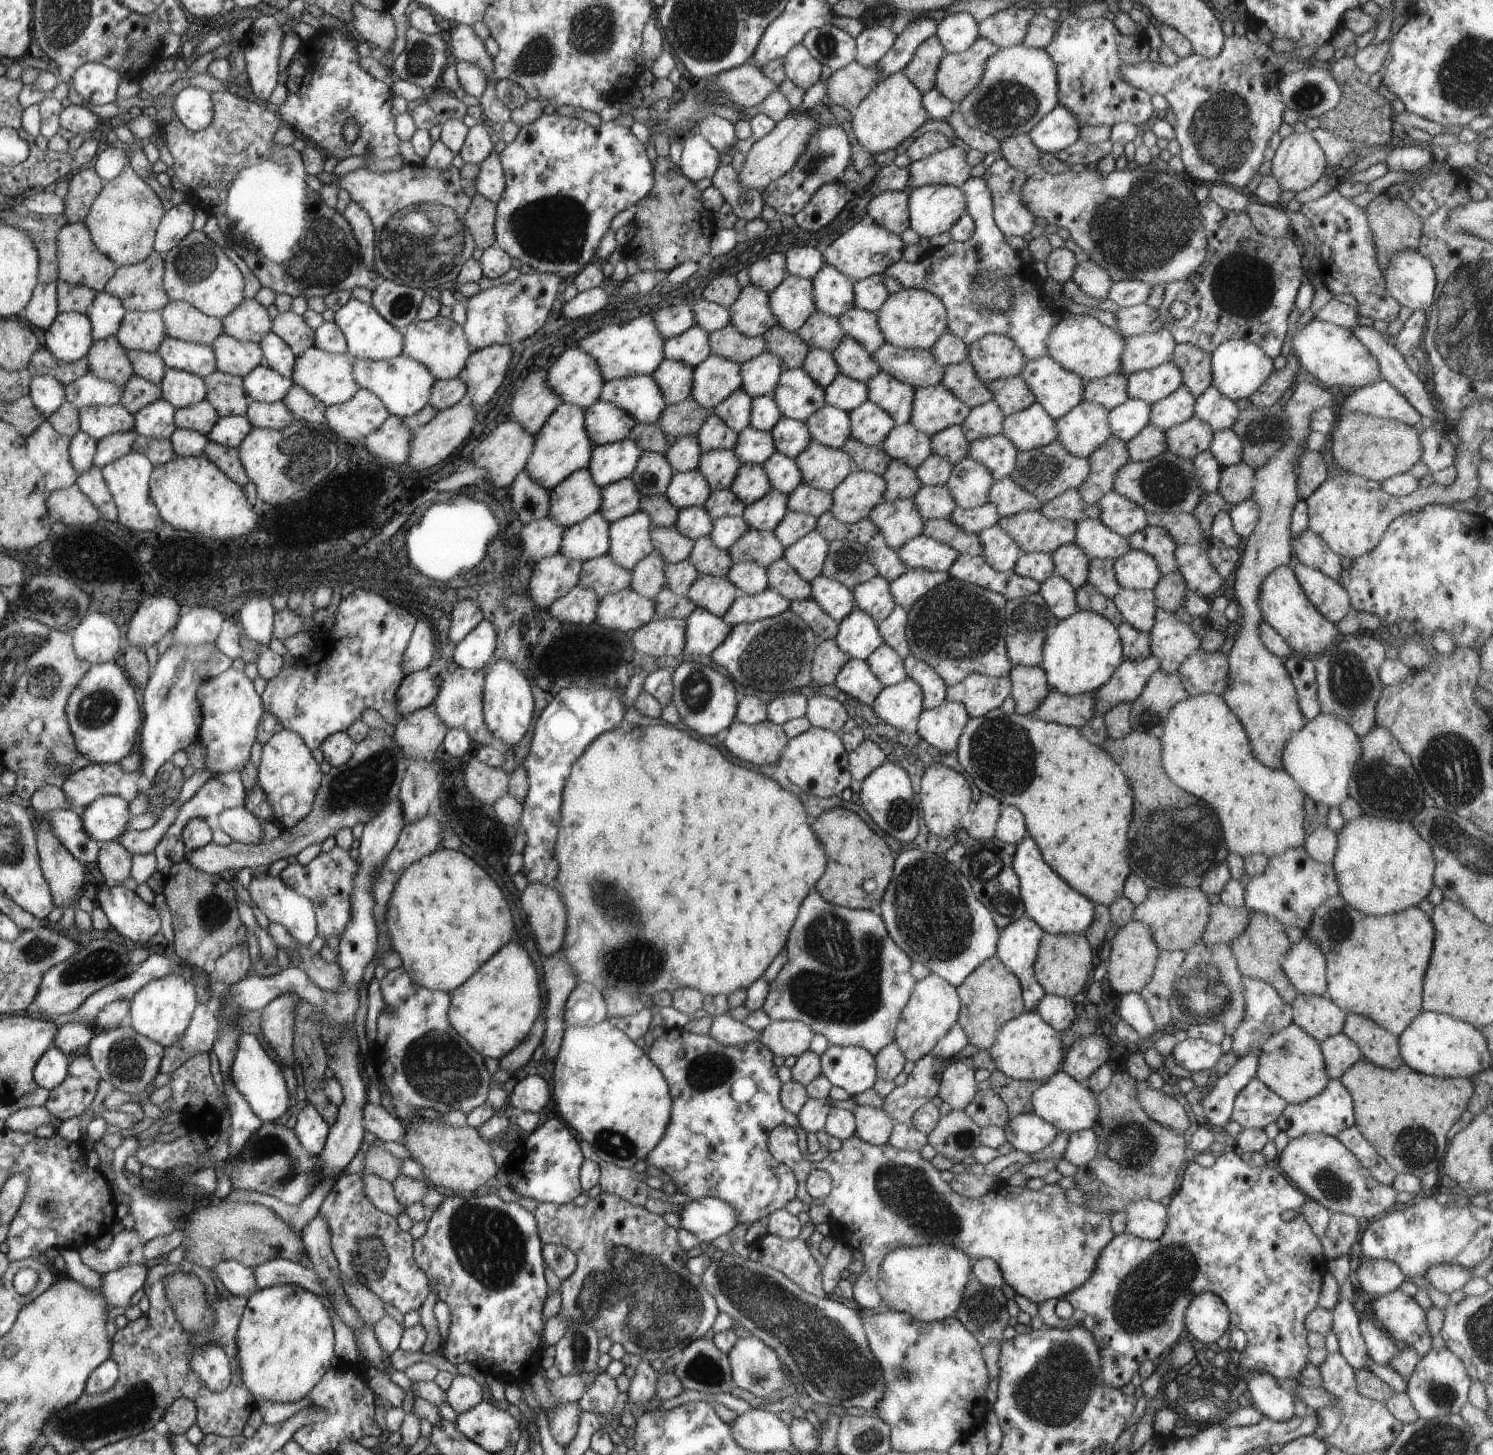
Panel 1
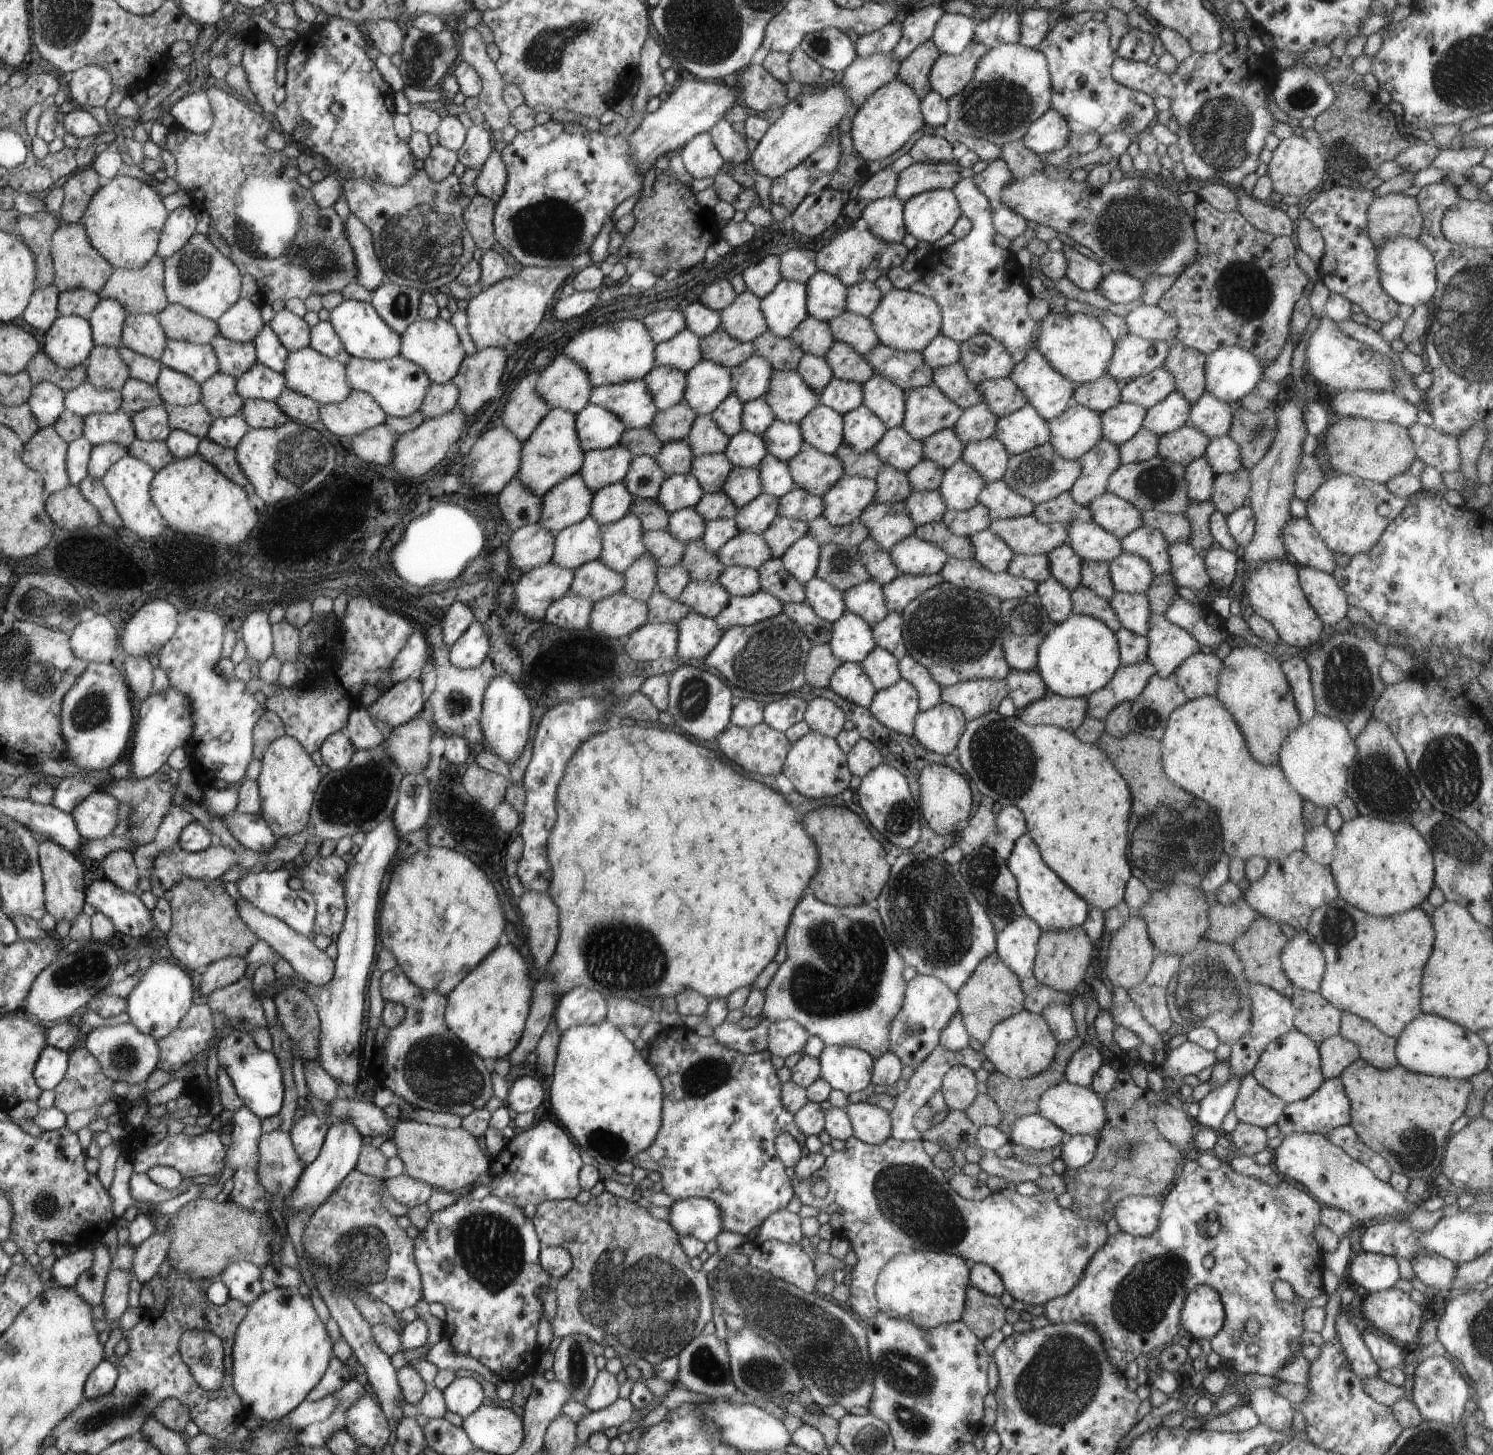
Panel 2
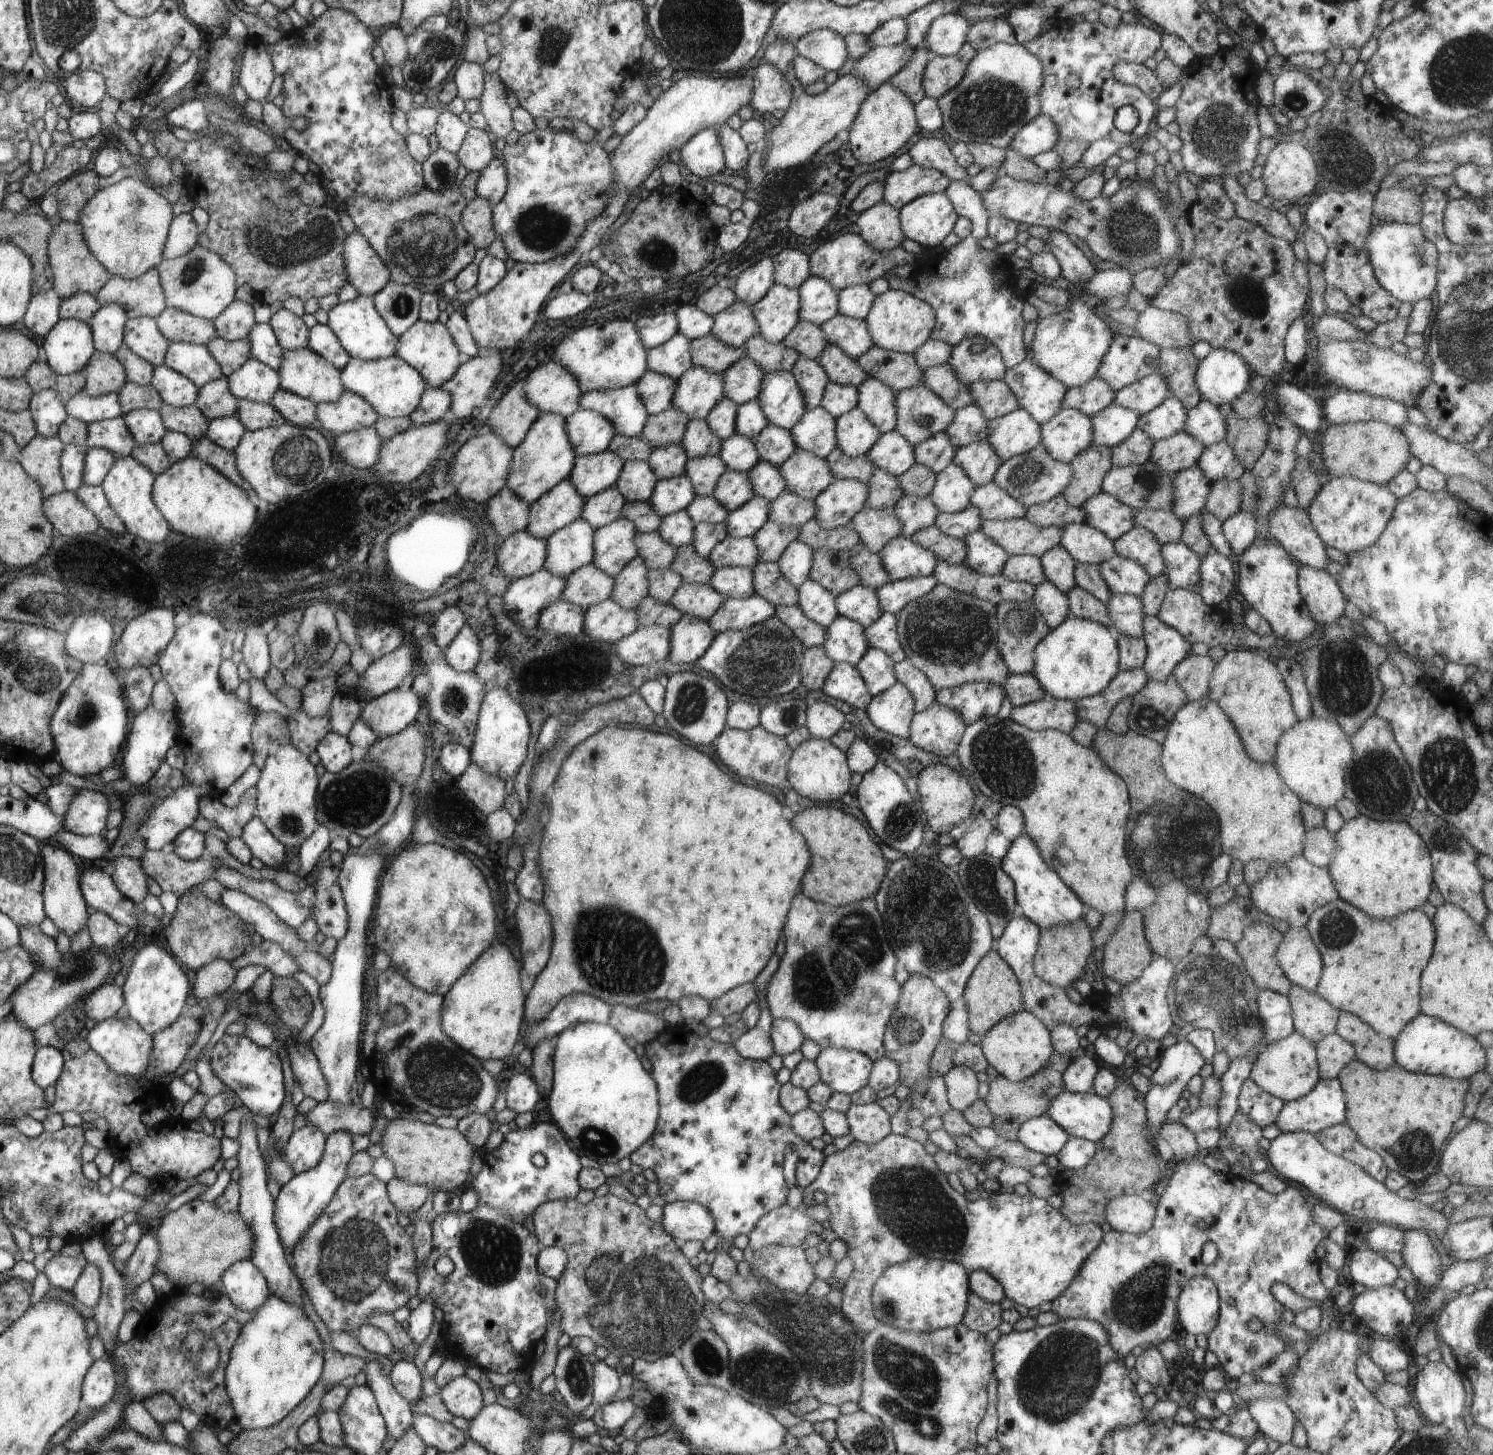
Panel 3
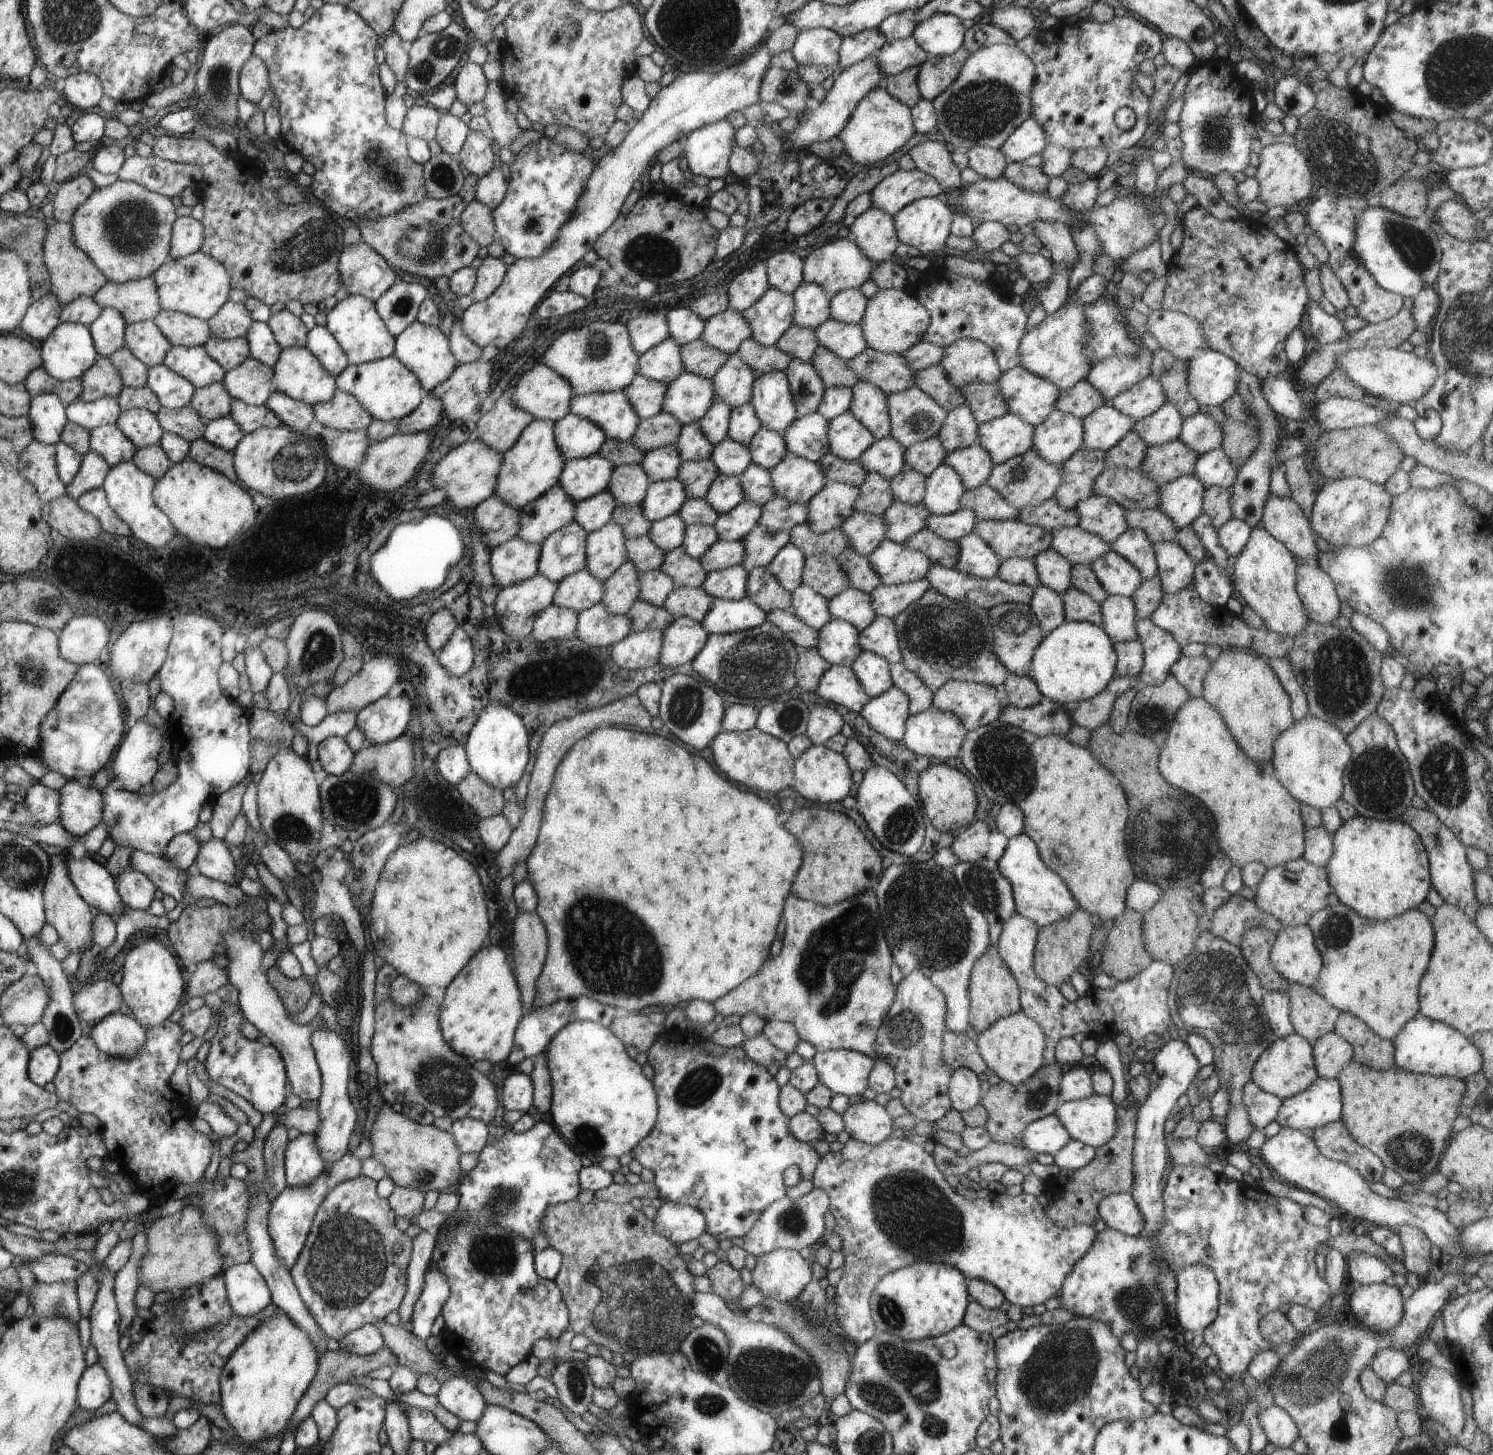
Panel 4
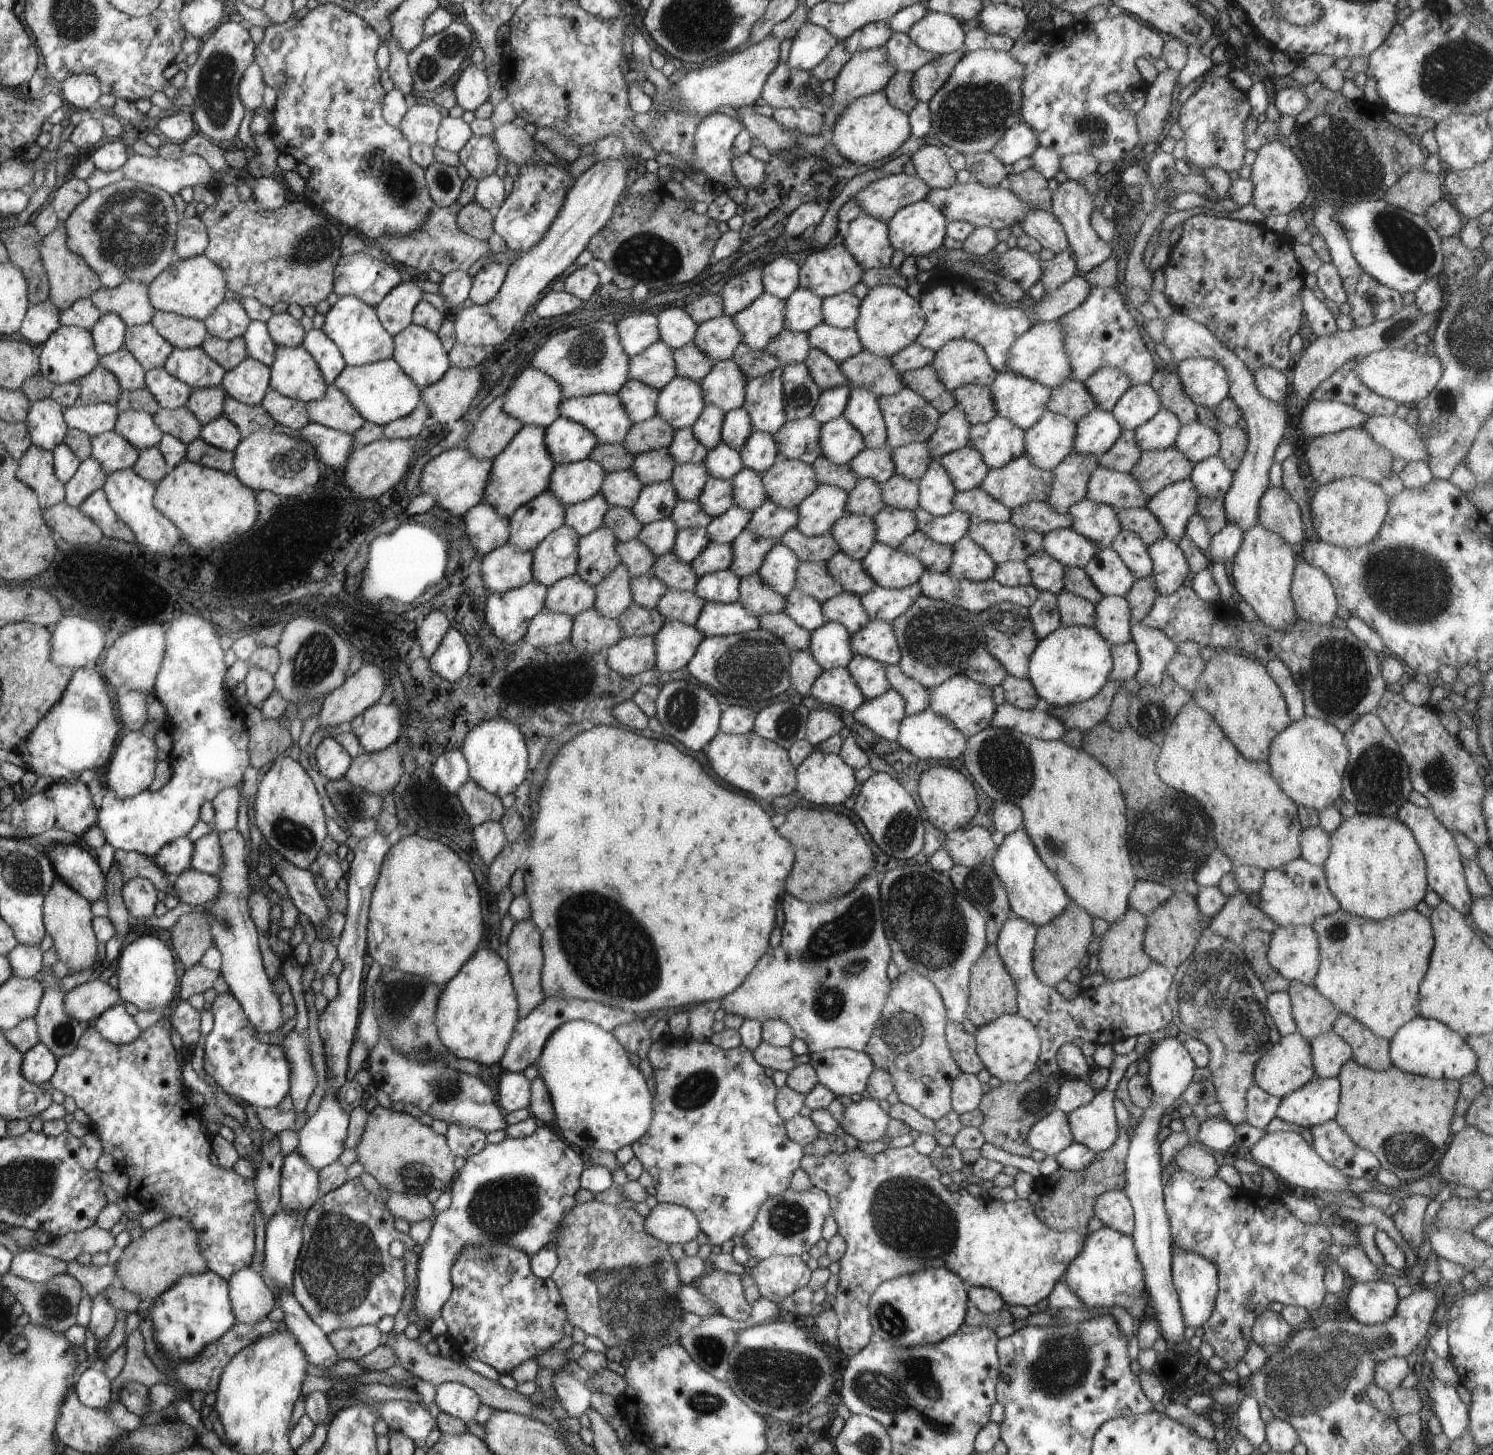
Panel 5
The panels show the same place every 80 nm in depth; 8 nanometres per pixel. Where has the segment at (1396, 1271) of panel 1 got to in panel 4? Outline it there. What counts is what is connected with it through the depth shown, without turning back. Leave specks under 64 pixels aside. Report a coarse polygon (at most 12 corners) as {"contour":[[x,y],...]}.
{"contour":[[1350,1252],[1350,1281],[1391,1282],[1395,1275],[1377,1256]]}

